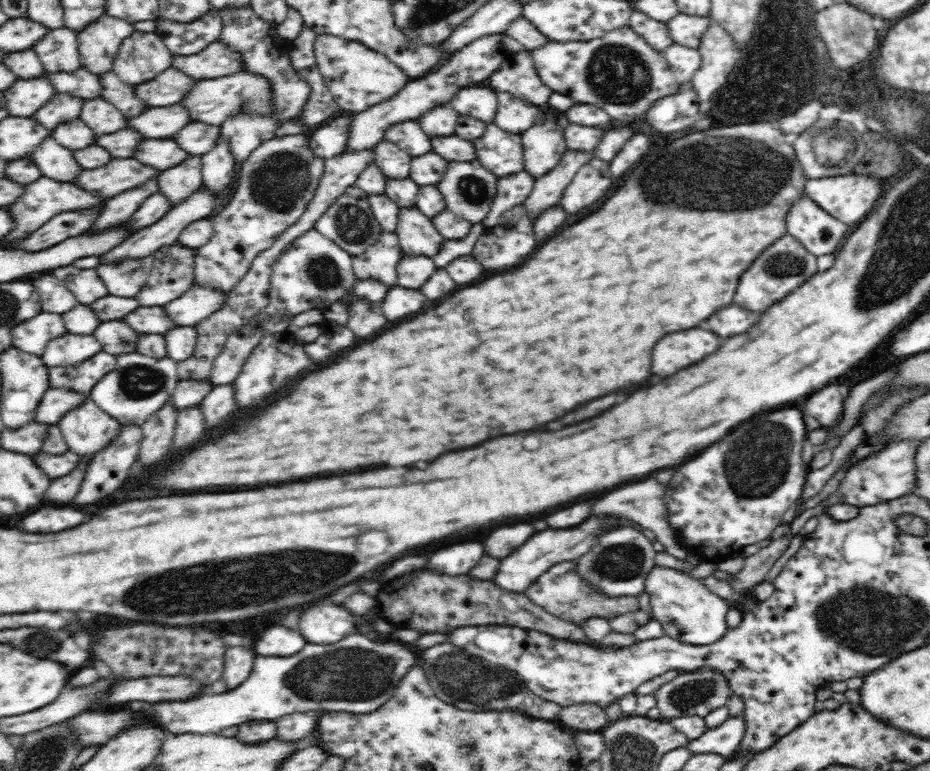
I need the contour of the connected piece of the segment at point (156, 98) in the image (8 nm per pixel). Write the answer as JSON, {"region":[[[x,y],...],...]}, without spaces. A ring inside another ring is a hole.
{"region":[[[171,66],[148,82],[133,85],[134,94],[148,107],[172,106],[181,102],[196,81]]]}

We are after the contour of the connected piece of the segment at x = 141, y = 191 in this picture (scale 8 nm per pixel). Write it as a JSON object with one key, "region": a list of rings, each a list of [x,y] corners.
{"region":[[[148,180],[138,188],[125,191],[106,200],[100,216],[96,218],[95,224],[85,234],[96,234],[100,230],[114,228],[114,226],[120,226],[120,224],[127,222],[136,209],[144,203],[144,200],[157,193],[158,190],[158,180]]]}

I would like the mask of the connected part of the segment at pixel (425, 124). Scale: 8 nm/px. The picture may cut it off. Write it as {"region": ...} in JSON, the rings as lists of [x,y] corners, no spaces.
{"region":[[[446,101],[428,110],[427,113],[421,114],[417,121],[430,138],[447,137],[455,134],[459,115],[452,107],[451,101]]]}

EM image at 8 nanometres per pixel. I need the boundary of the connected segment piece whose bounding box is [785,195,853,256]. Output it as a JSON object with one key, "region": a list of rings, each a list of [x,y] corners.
{"region":[[[807,195],[791,204],[785,222],[787,233],[816,256],[836,252],[853,229],[828,214]]]}

